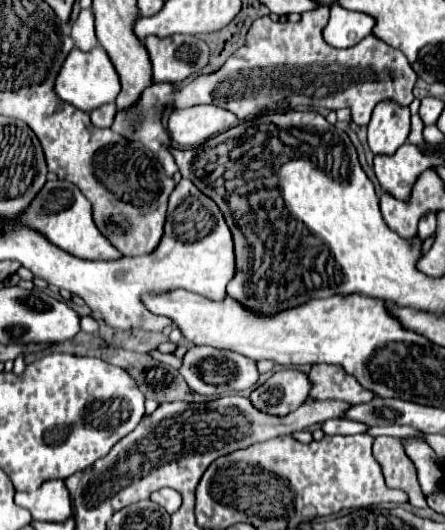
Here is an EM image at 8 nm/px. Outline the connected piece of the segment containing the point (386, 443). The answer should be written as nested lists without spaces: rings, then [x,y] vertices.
[[[390,435],[374,437],[374,447],[372,447],[374,457],[382,465],[388,487],[402,489],[413,506],[425,506],[426,497],[418,483],[418,471],[412,459],[404,451],[404,443],[408,439],[424,441],[424,437],[390,437]]]

